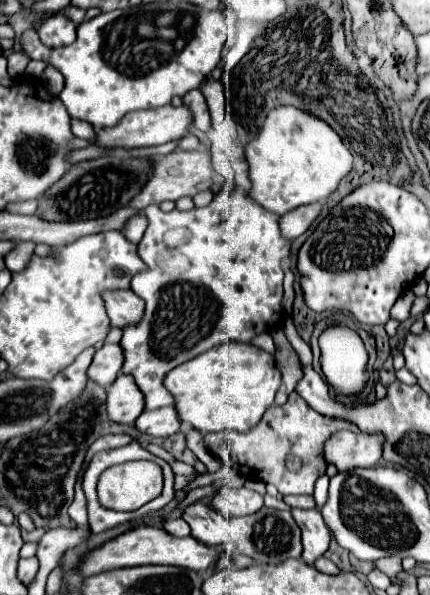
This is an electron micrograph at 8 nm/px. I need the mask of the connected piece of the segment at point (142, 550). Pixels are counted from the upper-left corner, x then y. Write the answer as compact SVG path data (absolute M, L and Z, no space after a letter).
M147 525L133 527L130 532L118 536L116 540L96 548L90 552L80 566L80 572L84 576L96 576L108 570L116 568L130 568L130 566L144 566L144 564L168 564L168 566L180 566L196 572L212 572L216 562L224 552L234 552L236 546L232 542L220 546L220 548L208 548L206 544L200 544L194 536L188 538L174 538L172 534L164 532L162 528Z

